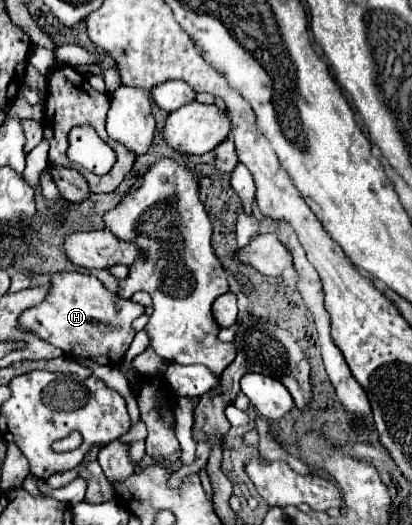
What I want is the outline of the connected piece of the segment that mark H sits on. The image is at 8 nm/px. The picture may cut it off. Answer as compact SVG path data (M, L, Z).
M60 271L52 273L48 283L50 289L46 299L26 309L20 317L20 325L62 349L66 355L88 357L100 365L108 365L108 359L118 363L134 339L132 321L144 313L144 307L110 293L94 275L88 273Z

